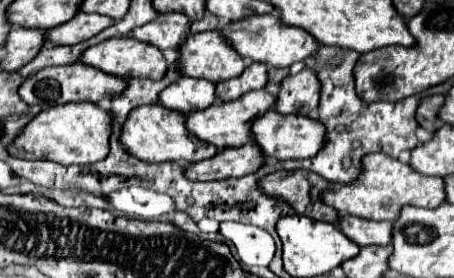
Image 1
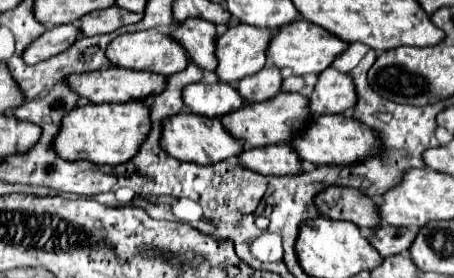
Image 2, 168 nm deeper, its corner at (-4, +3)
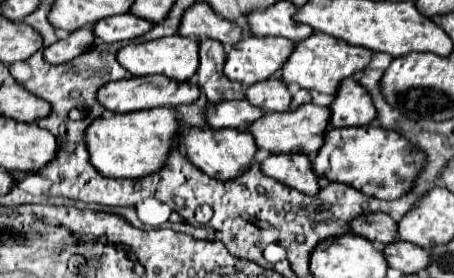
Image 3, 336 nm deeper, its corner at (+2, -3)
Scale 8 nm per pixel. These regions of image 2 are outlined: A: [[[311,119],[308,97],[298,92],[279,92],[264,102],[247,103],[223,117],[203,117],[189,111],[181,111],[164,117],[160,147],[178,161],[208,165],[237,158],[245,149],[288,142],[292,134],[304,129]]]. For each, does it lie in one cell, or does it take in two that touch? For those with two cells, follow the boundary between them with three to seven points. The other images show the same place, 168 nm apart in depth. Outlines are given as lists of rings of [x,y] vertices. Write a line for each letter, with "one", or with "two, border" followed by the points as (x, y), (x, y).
A: two, border (219, 117), (223, 128), (232, 136), (237, 137), (245, 148)

